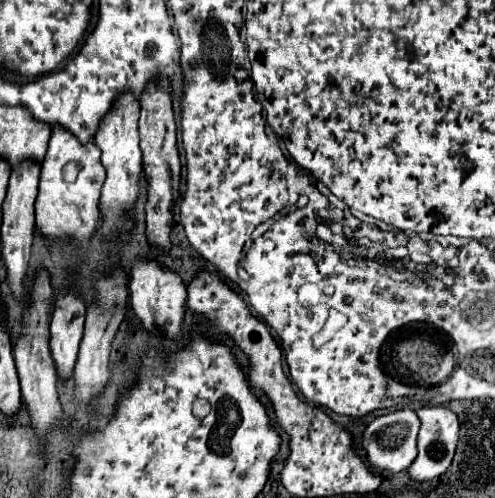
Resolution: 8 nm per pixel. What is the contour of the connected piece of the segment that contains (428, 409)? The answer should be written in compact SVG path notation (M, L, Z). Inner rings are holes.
M424 406L424 408L416 410L416 414L422 422L422 428L418 434L418 456L412 462L412 466L408 468L408 474L410 474L410 478L424 482L424 480L438 478L450 466L450 462L454 458L456 444L458 444L460 422L458 422L456 414L446 406Z

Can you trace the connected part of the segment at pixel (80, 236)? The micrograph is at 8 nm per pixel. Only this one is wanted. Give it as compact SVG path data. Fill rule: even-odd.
M66 128L52 130L46 160L42 162L40 192L36 198L36 228L42 234L50 238L62 238L62 234L70 236L76 240L80 250L86 250L88 238L98 226L98 200L100 200L100 188L106 178L106 170L102 168L100 154L102 152L98 152L94 140L90 140L90 144L78 144L78 138L70 136ZM70 160L80 160L84 166L76 182L72 184L64 182L62 178L62 170Z

